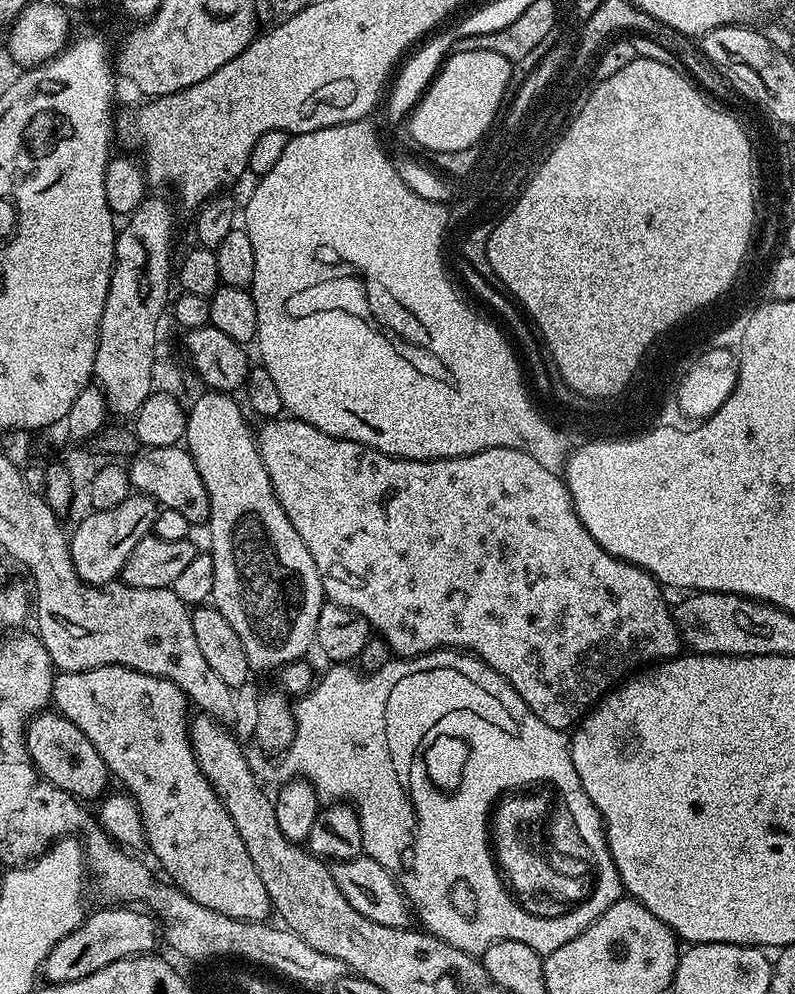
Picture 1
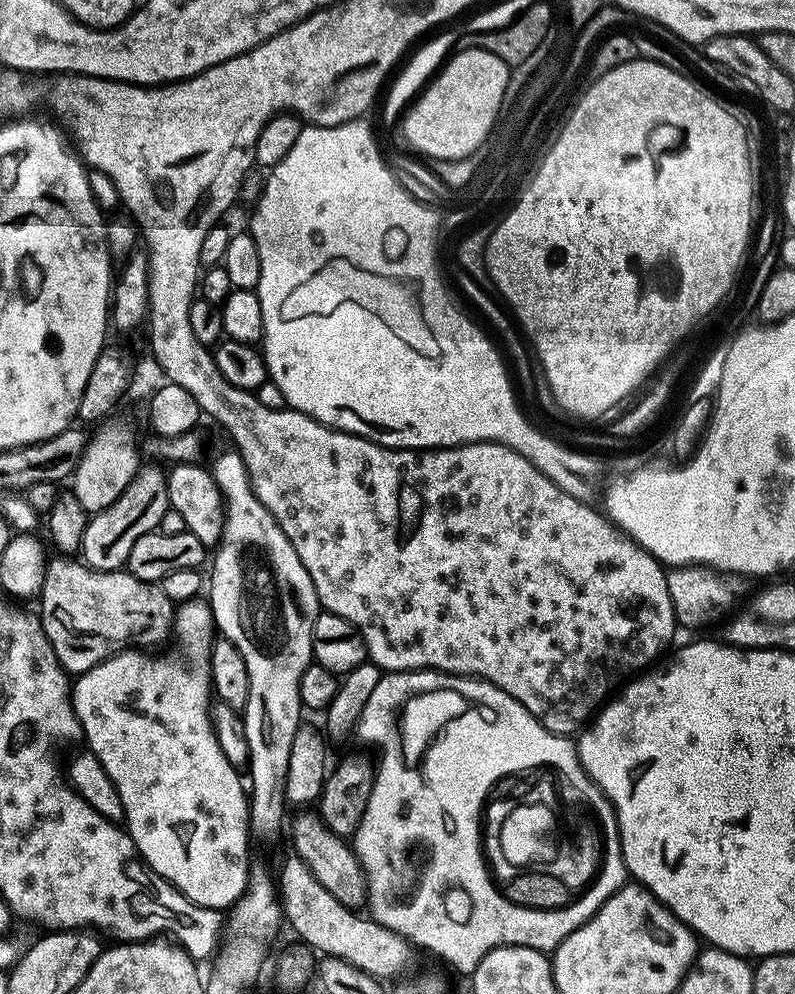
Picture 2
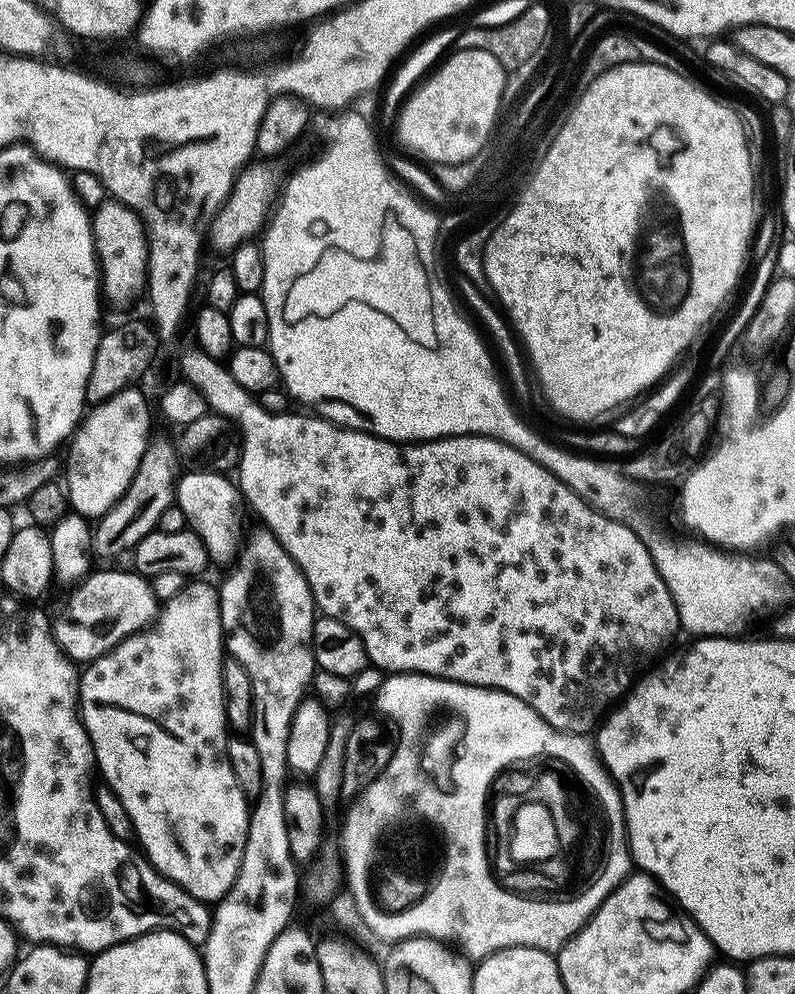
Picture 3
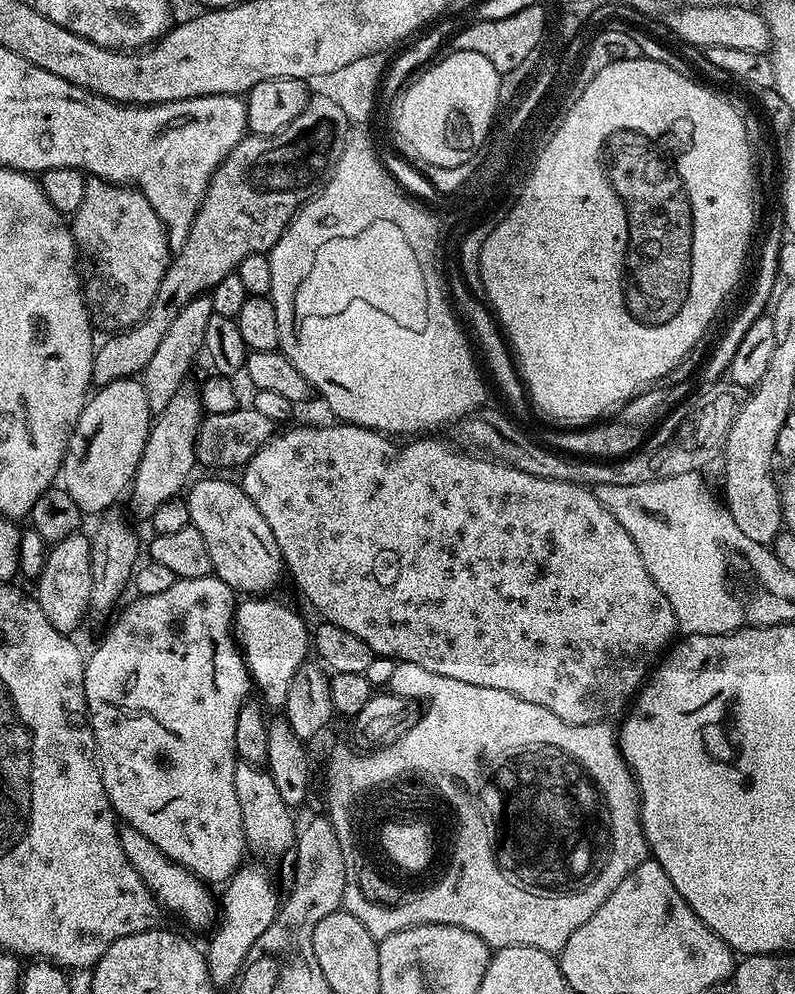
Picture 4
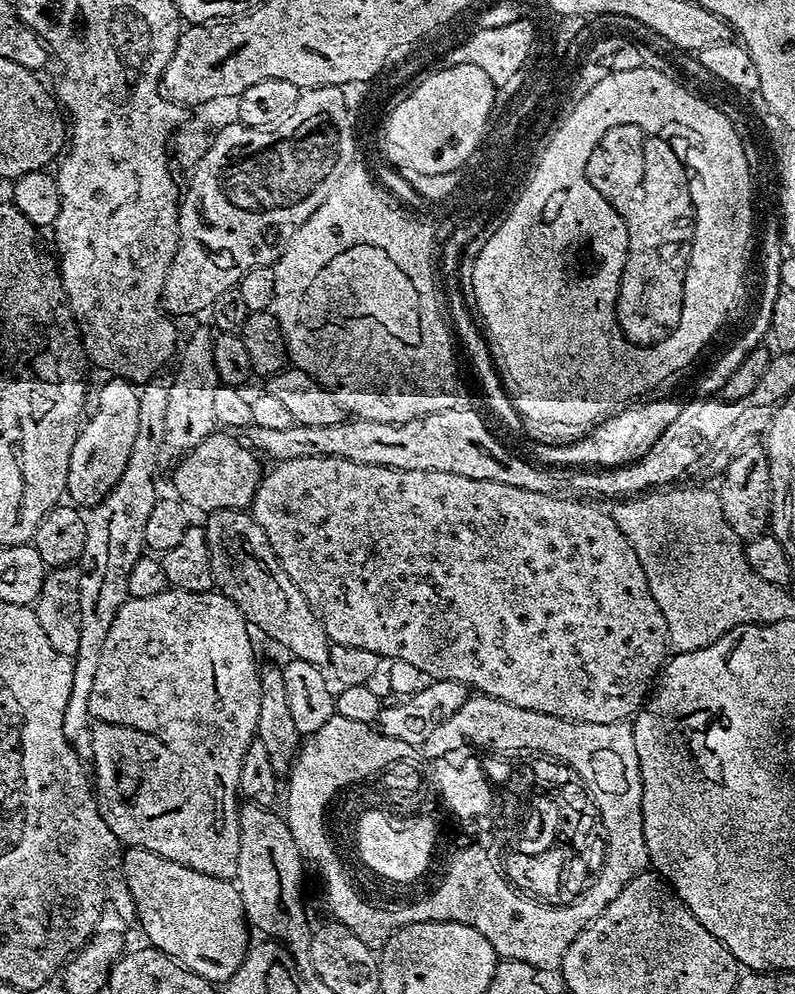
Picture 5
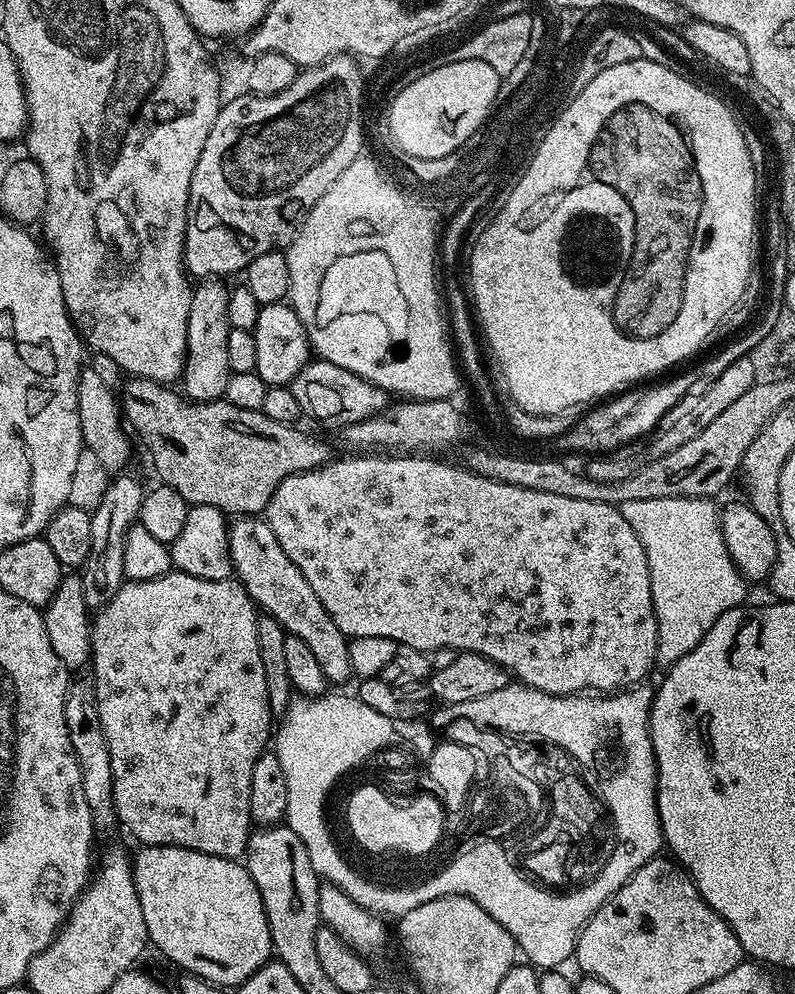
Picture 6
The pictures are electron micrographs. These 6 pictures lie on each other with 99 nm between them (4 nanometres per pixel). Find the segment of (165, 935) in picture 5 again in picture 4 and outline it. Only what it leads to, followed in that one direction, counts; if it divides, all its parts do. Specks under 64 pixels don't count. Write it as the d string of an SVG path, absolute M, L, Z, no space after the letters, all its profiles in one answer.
M124 826L119 829L122 850L126 858L130 858L130 866L138 870L142 882L152 891L152 895L160 903L161 909L173 912L176 916L181 916L192 928L204 928L208 923L211 925L218 916L218 904L212 901L209 885L205 881L199 880L192 872L187 872L180 864L176 864L150 838L146 838L138 830Z

